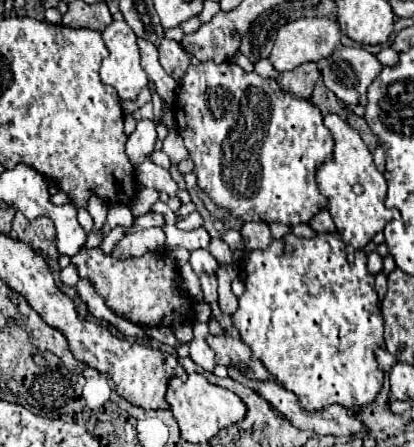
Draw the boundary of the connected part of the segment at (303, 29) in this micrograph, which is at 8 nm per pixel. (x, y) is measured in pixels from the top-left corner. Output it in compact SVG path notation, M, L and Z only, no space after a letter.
M305 17L305 19L297 19L297 21L289 21L285 23L275 39L275 47L269 55L269 61L273 63L273 67L283 73L283 71L291 71L295 67L299 67L301 63L307 61L319 61L325 59L333 53L333 49L339 45L341 39L341 31L333 29L333 19L327 17Z

